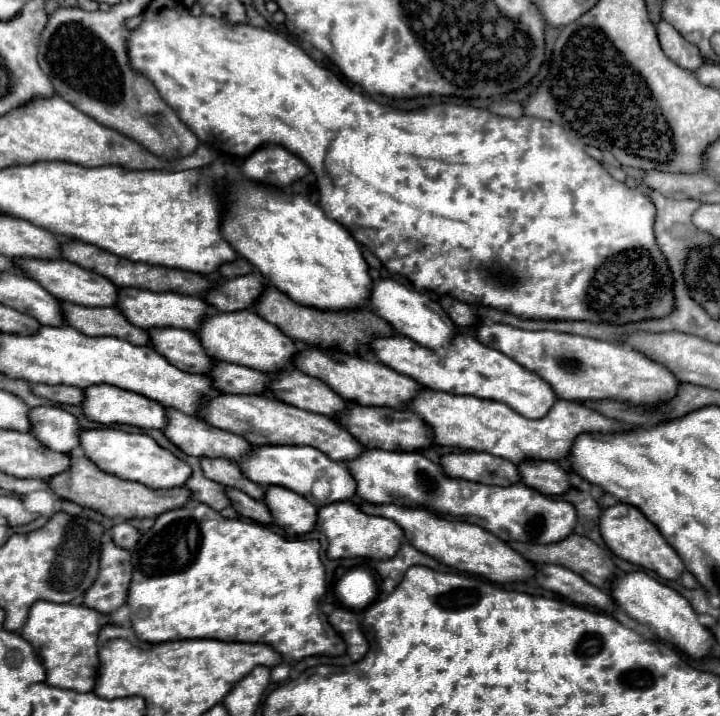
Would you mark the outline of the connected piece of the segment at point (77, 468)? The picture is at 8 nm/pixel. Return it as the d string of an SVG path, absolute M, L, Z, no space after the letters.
M77 448L77 452L69 452L69 456L73 456L73 468L69 468L69 472L61 472L61 476L53 476L53 480L49 480L51 488L61 498L71 500L83 508L101 512L107 518L115 518L115 516L119 516L123 520L157 518L163 512L183 508L187 502L191 502L191 490L185 486L171 488L171 490L151 490L139 482L123 480L123 478L103 472L79 448Z

